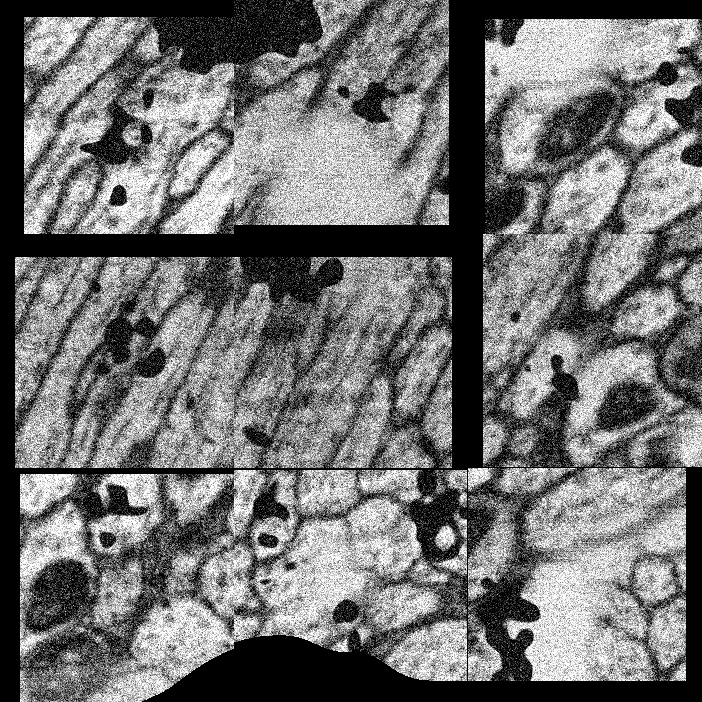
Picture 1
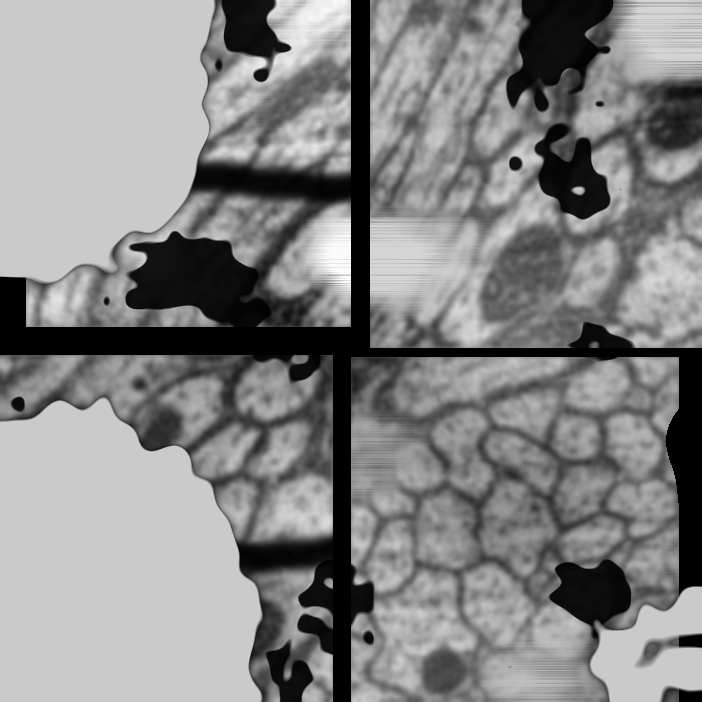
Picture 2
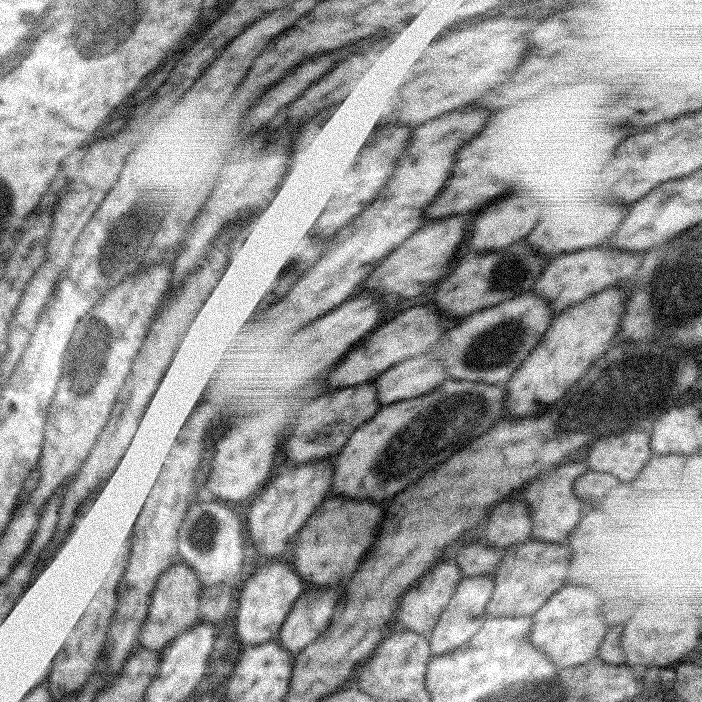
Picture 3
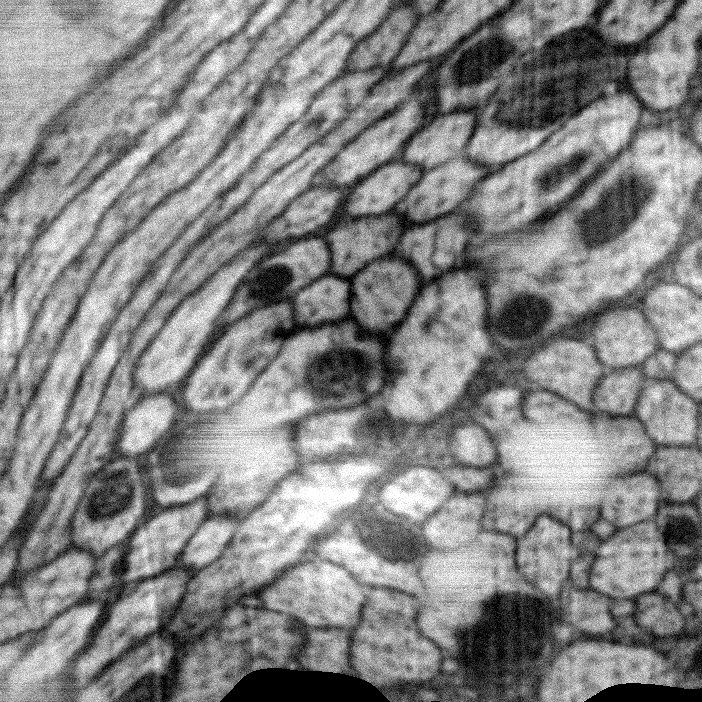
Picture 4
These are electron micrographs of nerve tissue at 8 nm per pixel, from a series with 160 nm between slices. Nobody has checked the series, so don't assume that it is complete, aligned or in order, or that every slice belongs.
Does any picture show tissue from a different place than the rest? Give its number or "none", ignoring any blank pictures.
none

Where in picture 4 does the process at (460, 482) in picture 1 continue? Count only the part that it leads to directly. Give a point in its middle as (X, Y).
(630, 500)

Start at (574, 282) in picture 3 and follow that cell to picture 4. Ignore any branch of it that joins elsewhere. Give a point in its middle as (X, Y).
(432, 248)

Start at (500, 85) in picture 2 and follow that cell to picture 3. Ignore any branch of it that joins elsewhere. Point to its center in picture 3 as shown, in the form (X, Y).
(176, 605)

